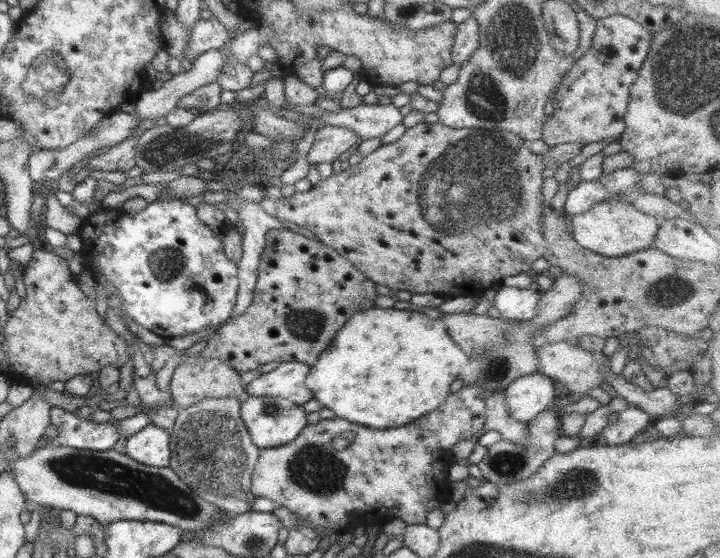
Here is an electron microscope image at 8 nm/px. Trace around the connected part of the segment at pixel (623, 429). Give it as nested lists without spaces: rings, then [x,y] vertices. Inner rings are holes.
[[[629,406],[619,413],[616,421],[605,426],[595,440],[595,446],[605,445],[616,447],[627,444],[639,433],[648,429],[653,423],[650,414],[642,409]]]

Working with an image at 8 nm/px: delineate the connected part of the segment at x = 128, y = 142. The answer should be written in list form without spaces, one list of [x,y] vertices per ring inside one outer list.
[[[128,137],[117,146],[106,152],[92,156],[87,160],[87,166],[93,170],[106,172],[128,172],[136,166],[135,154],[139,137]]]

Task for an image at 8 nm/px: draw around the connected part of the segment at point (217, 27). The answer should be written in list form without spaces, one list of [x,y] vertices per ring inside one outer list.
[[[216,17],[200,19],[193,26],[185,54],[198,58],[209,50],[221,50],[230,40],[232,38],[228,31]]]

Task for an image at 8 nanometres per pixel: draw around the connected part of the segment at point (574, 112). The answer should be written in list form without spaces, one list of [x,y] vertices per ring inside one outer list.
[[[614,14],[606,18],[597,19],[597,27],[590,51],[576,60],[568,74],[561,80],[554,94],[552,104],[554,112],[548,117],[543,126],[543,137],[541,138],[548,146],[556,146],[564,143],[590,144],[607,140],[615,142],[619,140],[625,130],[624,117],[627,104],[630,104],[630,87],[638,78],[642,63],[650,50],[652,42],[651,32],[646,30],[630,17]]]

